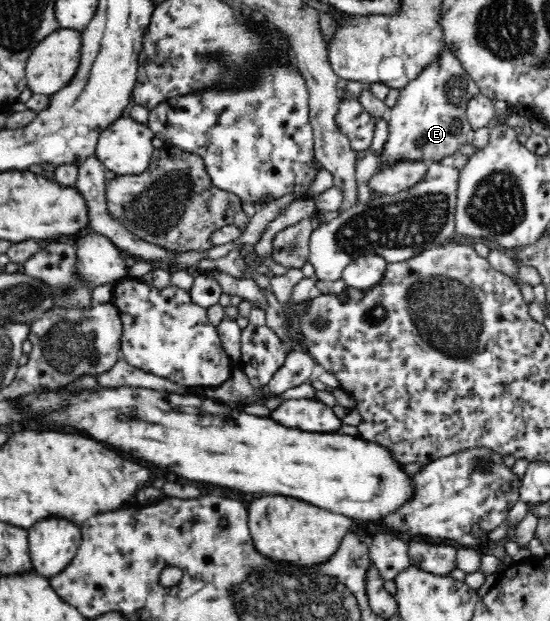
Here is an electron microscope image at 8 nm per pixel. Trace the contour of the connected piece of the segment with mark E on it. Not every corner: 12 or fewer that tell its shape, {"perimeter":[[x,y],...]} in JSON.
{"perimeter":[[445,47],[389,109],[380,165],[449,162],[481,90]]}

